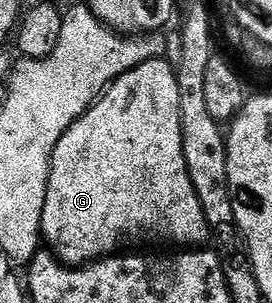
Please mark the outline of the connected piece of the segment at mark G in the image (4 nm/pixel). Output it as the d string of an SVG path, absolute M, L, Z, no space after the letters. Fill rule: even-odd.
M167 59L151 60L119 76L62 134L52 155L40 230L56 259L69 266L103 261L107 252L143 240L200 244L210 236L202 202L198 202L194 182L190 182L186 170L186 154L182 154L178 82L175 67Z

